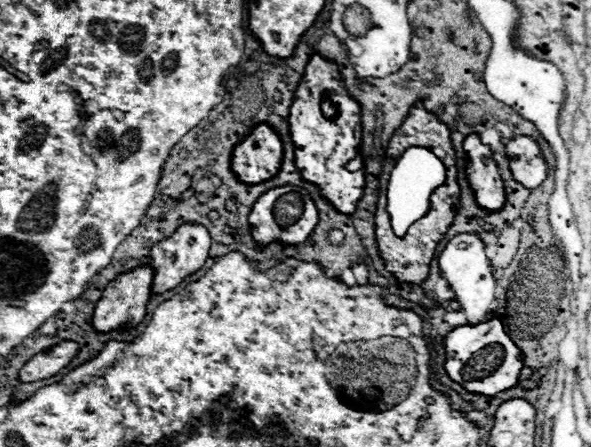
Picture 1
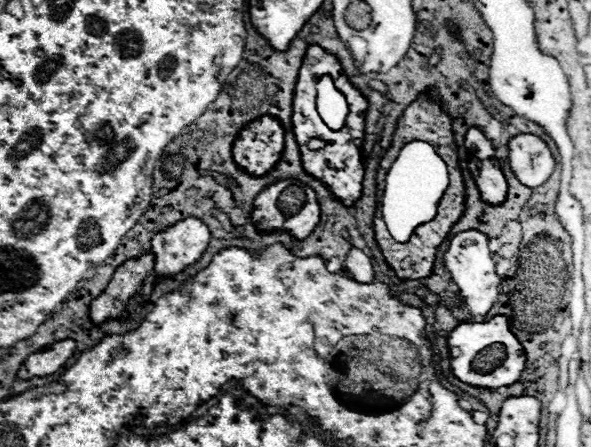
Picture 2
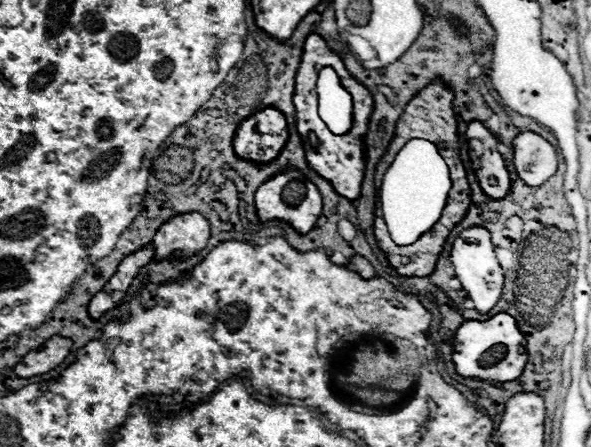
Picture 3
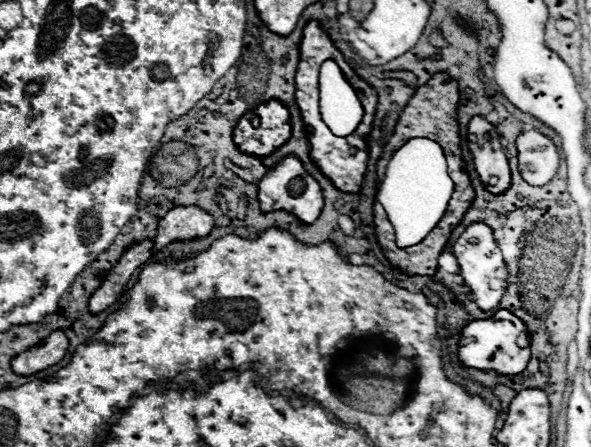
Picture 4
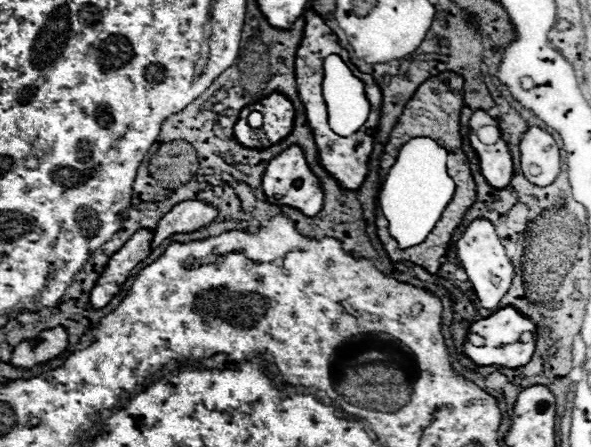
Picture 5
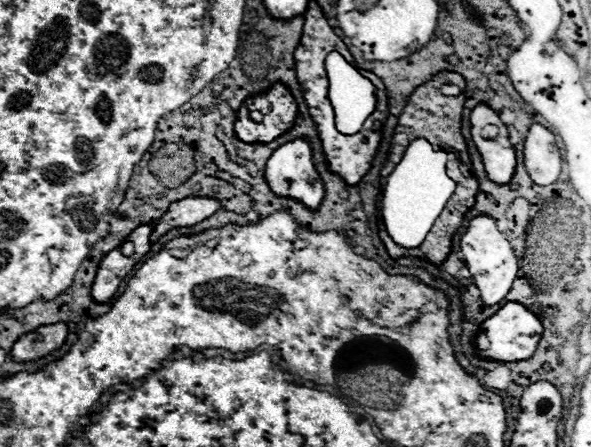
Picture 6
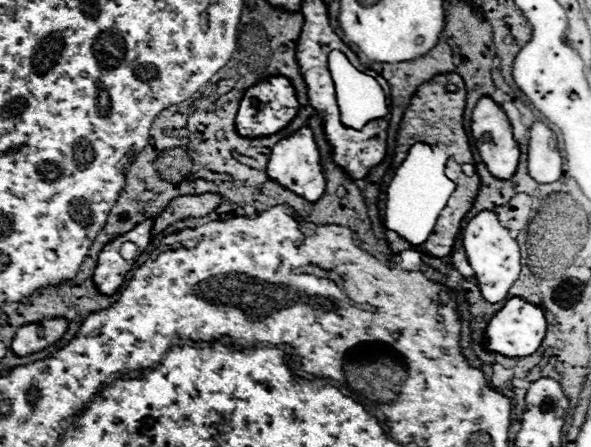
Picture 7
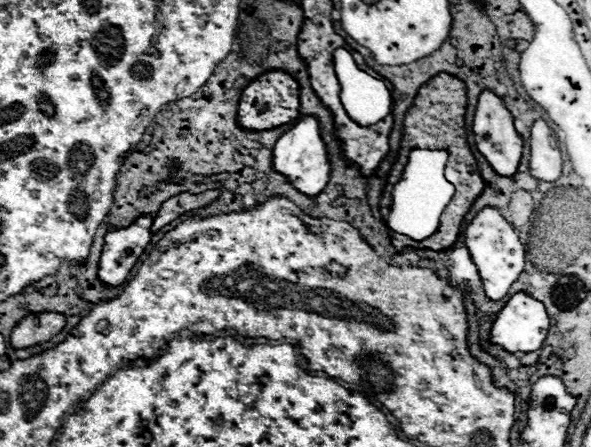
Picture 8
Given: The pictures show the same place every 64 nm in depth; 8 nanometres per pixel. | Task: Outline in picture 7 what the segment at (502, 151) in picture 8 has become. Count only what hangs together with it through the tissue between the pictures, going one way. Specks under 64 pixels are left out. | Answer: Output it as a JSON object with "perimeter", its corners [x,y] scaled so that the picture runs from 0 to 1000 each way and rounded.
{"perimeter":[[[816,215],[799,251],[799,304],[805,309],[805,336],[816,349],[819,367],[826,371],[826,380],[846,398],[846,403],[860,403],[870,394],[873,376],[876,376],[876,358],[880,358],[880,327],[870,313],[866,300],[866,277],[856,260],[856,251],[829,219],[829,215]]]}

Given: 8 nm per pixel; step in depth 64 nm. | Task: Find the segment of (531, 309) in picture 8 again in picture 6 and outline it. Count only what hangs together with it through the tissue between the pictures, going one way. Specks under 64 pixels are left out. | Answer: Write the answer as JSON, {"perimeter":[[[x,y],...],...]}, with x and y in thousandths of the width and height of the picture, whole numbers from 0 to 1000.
{"perimeter":[[[860,676],[856,685],[849,685],[836,707],[829,707],[816,725],[816,747],[826,752],[829,779],[809,787],[809,796],[832,801],[832,805],[849,805],[849,810],[893,805],[904,792],[904,783],[910,779],[917,743],[920,743],[920,729],[917,729],[914,711],[904,698],[897,698],[893,689],[887,689],[876,676]]]}

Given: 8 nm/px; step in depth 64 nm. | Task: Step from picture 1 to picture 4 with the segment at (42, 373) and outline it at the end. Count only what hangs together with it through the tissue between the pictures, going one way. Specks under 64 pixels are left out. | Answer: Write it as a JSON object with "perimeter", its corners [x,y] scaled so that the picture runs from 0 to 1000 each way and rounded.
{"perimeter":[[[88,743],[71,761],[71,770],[61,770],[58,779],[47,779],[44,787],[34,787],[20,805],[20,823],[27,837],[58,837],[64,828],[74,828],[108,801],[115,787],[115,756],[108,743]]]}

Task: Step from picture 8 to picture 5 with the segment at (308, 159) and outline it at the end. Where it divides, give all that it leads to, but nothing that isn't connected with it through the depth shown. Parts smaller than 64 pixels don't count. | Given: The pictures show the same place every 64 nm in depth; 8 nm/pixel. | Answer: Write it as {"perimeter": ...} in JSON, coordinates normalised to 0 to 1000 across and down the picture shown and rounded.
{"perimeter":[[[491,327],[491,331],[477,336],[470,349],[464,349],[464,358],[457,358],[457,367],[450,371],[450,385],[443,394],[443,421],[460,456],[497,461],[497,465],[511,470],[518,483],[535,483],[545,470],[545,447],[548,447],[545,412],[525,380],[514,336],[508,327]]]}

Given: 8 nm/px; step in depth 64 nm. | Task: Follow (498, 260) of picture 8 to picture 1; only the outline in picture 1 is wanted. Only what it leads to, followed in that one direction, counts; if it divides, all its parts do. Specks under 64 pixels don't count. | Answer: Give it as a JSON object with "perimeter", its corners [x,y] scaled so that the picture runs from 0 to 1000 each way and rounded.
{"perimeter":[[[775,523],[748,559],[741,591],[745,591],[748,613],[758,626],[761,644],[768,649],[772,671],[778,676],[782,694],[788,698],[792,720],[795,725],[816,720],[826,707],[829,685],[832,685],[832,676],[839,667],[836,662],[836,653],[839,653],[839,626],[836,626],[832,604],[829,604],[829,582],[822,577],[822,550],[819,550],[819,541],[805,523]]]}

